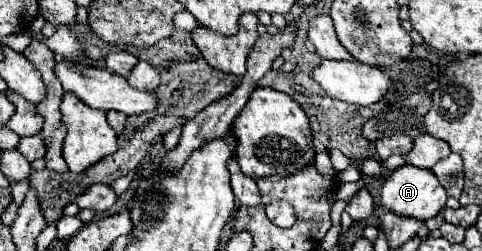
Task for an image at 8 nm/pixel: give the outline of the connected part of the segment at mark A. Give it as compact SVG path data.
M402 165L392 175L386 179L382 193L380 193L380 203L386 211L394 211L404 217L414 217L420 221L426 221L434 215L440 213L440 209L446 205L446 189L440 185L440 181L434 177L432 171L428 169L418 169L412 165Z

